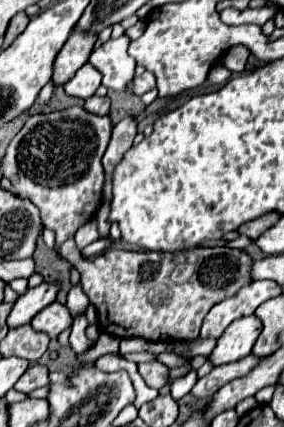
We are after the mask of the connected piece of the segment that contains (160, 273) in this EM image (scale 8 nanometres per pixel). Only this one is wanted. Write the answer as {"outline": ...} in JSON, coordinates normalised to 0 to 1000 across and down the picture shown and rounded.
{"outline":[[[236,562],[211,576],[211,595],[261,618],[289,646],[296,689],[345,726],[345,759],[366,778],[415,792],[500,787],[535,801],[599,801],[599,796],[683,796],[704,778],[711,749],[732,726],[789,698],[824,693],[845,674],[887,660],[887,600],[838,581],[746,576],[746,581],[683,581],[662,590],[465,590],[465,585],[401,585],[359,590],[331,604],[296,604],[261,562]]]}

